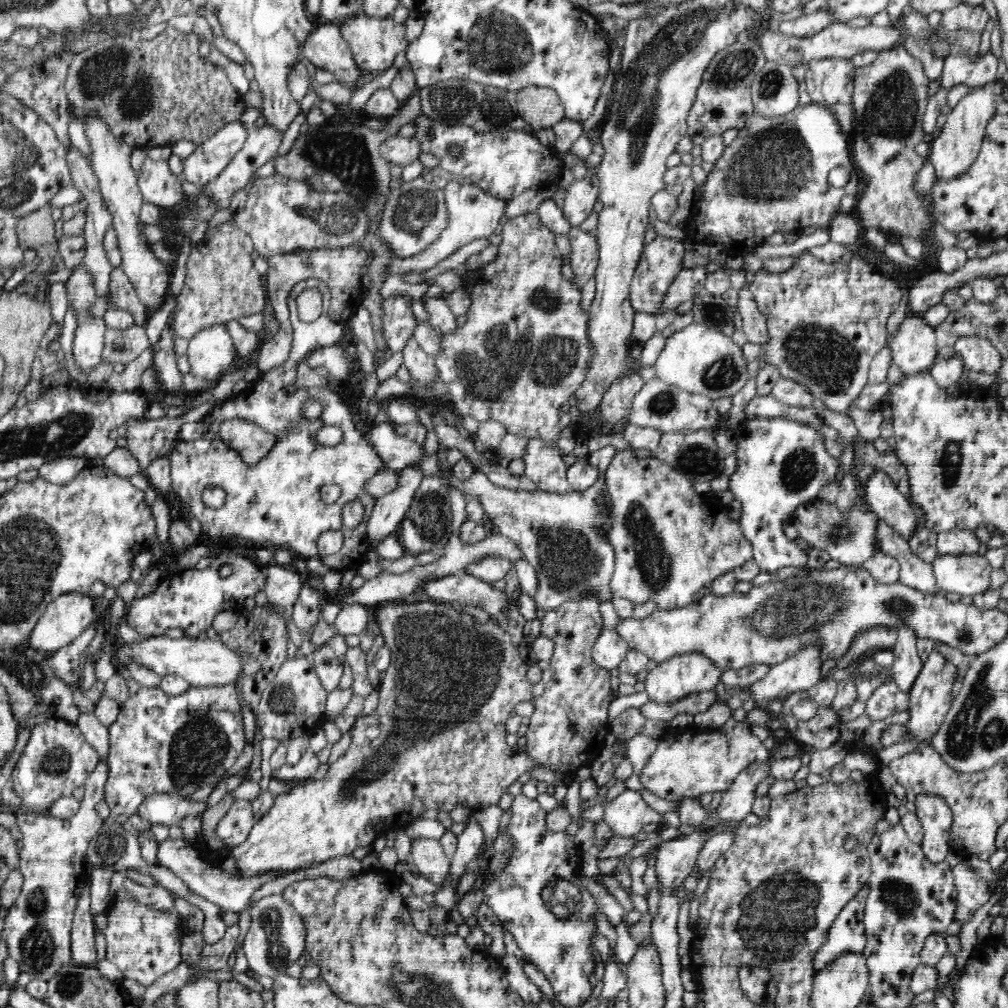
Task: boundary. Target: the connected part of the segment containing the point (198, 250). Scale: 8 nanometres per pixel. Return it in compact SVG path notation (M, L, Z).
M234 221L217 222L214 230L206 232L204 237L196 242L186 262L185 285L177 297L177 305L169 318L167 327L171 334L190 340L197 332L208 326L262 312L266 304L266 292L261 281L262 275L256 271L254 261L250 257L252 251L253 242L250 235L238 228Z

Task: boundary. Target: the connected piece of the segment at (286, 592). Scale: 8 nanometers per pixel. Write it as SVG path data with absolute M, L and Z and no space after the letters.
M271 563L266 565L265 591L268 604L271 606L294 605L298 601L304 583L304 577L299 572L292 572Z

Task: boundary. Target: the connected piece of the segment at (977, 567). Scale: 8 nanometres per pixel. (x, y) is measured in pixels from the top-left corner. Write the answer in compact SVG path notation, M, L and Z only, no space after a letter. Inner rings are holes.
M940 555L931 564L945 592L974 597L990 588L993 569L985 556Z

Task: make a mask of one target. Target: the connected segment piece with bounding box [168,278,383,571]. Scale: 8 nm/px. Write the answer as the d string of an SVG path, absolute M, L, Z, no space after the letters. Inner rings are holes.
M313 278L300 281L291 288L287 301L289 304L289 320L293 328L292 346L290 347L288 360L278 369L274 368L272 371L268 371L261 377L258 377L254 382L251 382L248 389L237 395L236 398L223 400L221 404L214 407L205 417L207 428L198 439L194 441L179 439L175 443L175 446L168 454L172 481L170 486L180 496L180 500L184 504L188 504L192 516L195 516L196 520L200 522L203 532L214 536L214 538L244 538L262 545L268 545L271 548L280 546L280 548L284 548L287 551L291 549L292 552L304 555L305 558L316 557L316 560L322 561L330 570L342 571L355 568L358 571L362 566L362 562L366 562L367 554L370 551L367 538L367 522L376 502L376 498L371 496L371 493L364 492L363 488L366 487L367 480L371 479L378 472L379 468L382 468L383 460L378 456L374 447L370 445L368 438L361 436L352 420L350 420L350 411L334 392L328 392L328 390L320 390L320 392L318 390L304 390L303 386L300 386L294 393L285 392L284 388L287 387L287 384L284 384L284 380L280 378L282 372L292 368L292 372L296 372L297 375L296 368L298 364L306 359L308 354L314 349L338 344L345 334L343 324L336 322L330 316L331 292L324 281ZM306 289L316 289L322 295L322 314L314 322L302 322L297 311L297 296ZM310 398L317 400L322 405L324 416L308 421L300 413L300 408ZM233 418L240 418L257 424L276 437L272 450L260 462L244 462L239 452L236 452L221 440L219 433L220 423ZM322 426L336 426L340 428L342 430L342 442L332 447L318 444L315 439L315 432ZM328 484L338 484L341 488L340 497L331 504L326 504L320 497L320 490L324 486L328 486ZM206 487L220 487L226 491L226 500L224 500L224 504L220 508L210 508L202 502L201 494ZM356 498L362 498L365 512L362 522L358 526L349 529L342 524L342 508L346 506L346 502L356 500ZM329 530L342 531L344 546L337 554L324 555L318 550L316 540L323 532L328 532Z

